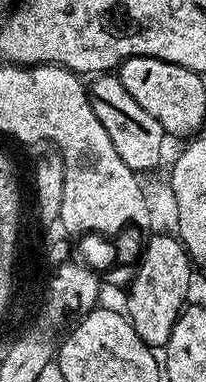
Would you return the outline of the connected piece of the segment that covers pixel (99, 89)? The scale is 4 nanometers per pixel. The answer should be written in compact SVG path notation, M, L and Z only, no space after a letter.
M104 72L92 77L87 91L93 112L97 112L97 120L105 124L105 132L109 132L109 140L113 140L113 148L117 148L117 156L129 164L136 172L151 170L163 158L163 141L165 135L161 124L129 92L125 92L125 84L114 73Z

